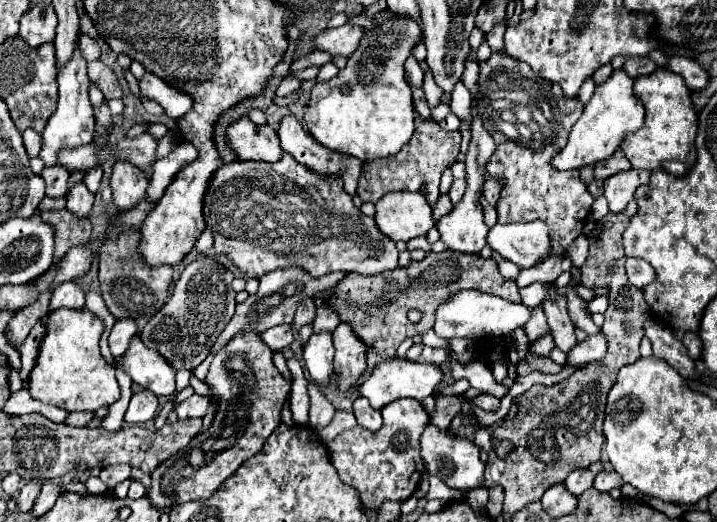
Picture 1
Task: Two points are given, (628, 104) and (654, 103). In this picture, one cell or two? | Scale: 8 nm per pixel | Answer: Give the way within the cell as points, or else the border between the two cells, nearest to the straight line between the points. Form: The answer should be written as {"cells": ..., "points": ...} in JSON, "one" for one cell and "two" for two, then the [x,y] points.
{"cells":"two","points":[[620,148],[623,139],[625,139],[627,135],[637,132],[644,125],[645,106],[634,92],[634,80]]}

